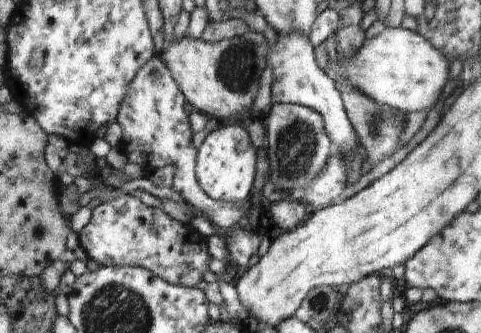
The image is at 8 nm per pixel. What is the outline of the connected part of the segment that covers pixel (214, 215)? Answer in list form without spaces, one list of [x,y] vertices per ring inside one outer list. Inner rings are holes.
[[[155,55],[136,72],[136,78],[128,84],[128,94],[120,102],[117,124],[123,129],[122,142],[119,148],[128,156],[131,164],[140,164],[147,174],[156,172],[169,164],[174,166],[174,184],[171,188],[178,191],[182,200],[193,210],[206,214],[208,221],[221,233],[228,232],[238,226],[242,218],[247,218],[251,200],[247,199],[240,203],[226,203],[214,200],[198,184],[196,179],[197,149],[193,144],[193,132],[190,120],[184,105],[186,103],[184,94],[180,92],[176,80],[172,78],[170,70],[164,66],[162,58]]]

